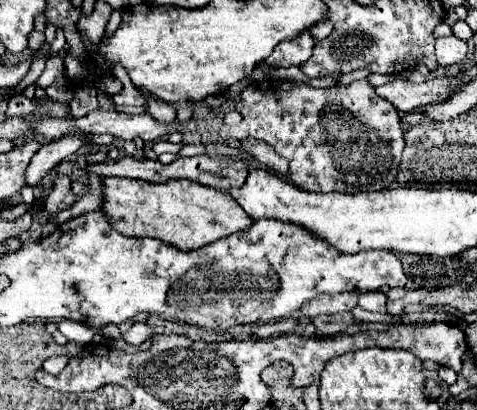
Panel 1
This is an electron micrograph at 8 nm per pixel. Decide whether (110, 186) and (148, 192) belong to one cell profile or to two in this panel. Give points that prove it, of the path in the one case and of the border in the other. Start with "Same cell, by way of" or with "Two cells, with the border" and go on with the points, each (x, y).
Same cell, by way of (133, 198)

